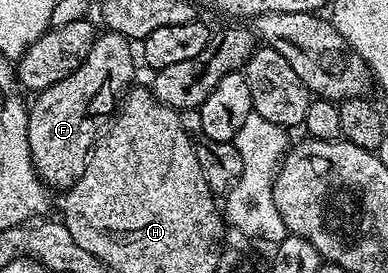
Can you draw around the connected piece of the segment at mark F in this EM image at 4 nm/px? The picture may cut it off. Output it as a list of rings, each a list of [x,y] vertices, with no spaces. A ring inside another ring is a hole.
[[[104,32],[93,41],[81,66],[35,95],[36,103],[31,103],[28,112],[28,143],[32,163],[45,187],[67,191],[86,172],[88,155],[98,137],[96,101],[100,98],[101,112],[111,115],[133,85],[136,62],[132,59],[132,46],[122,34]]]

